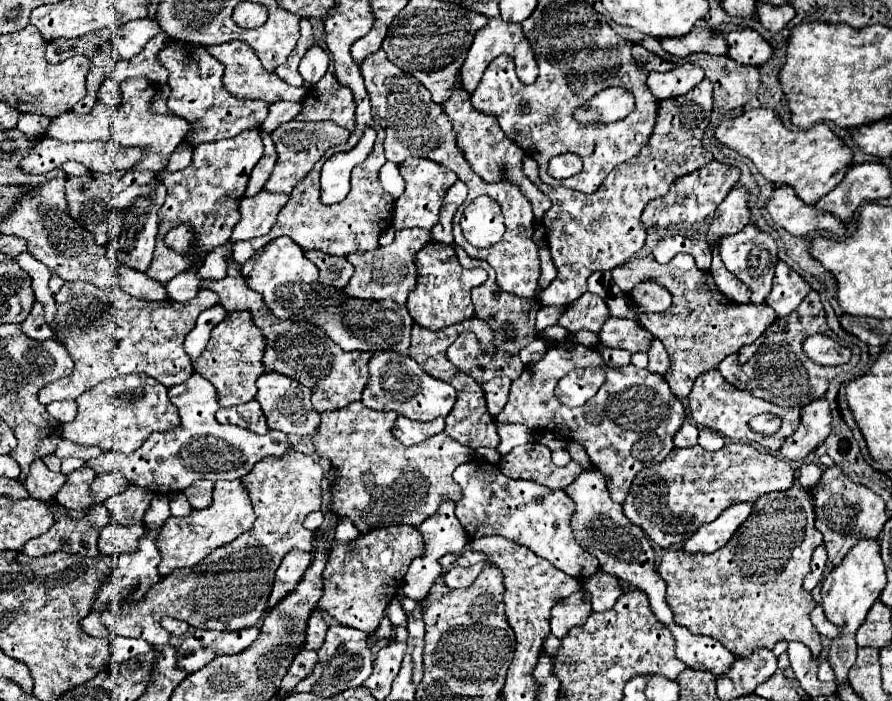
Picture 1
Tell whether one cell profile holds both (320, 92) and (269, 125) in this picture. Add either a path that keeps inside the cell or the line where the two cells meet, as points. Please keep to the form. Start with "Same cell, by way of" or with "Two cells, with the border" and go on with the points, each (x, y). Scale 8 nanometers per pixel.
Two cells, with the border (294, 120), (294, 118), (300, 113), (300, 108), (302, 107), (300, 103)

